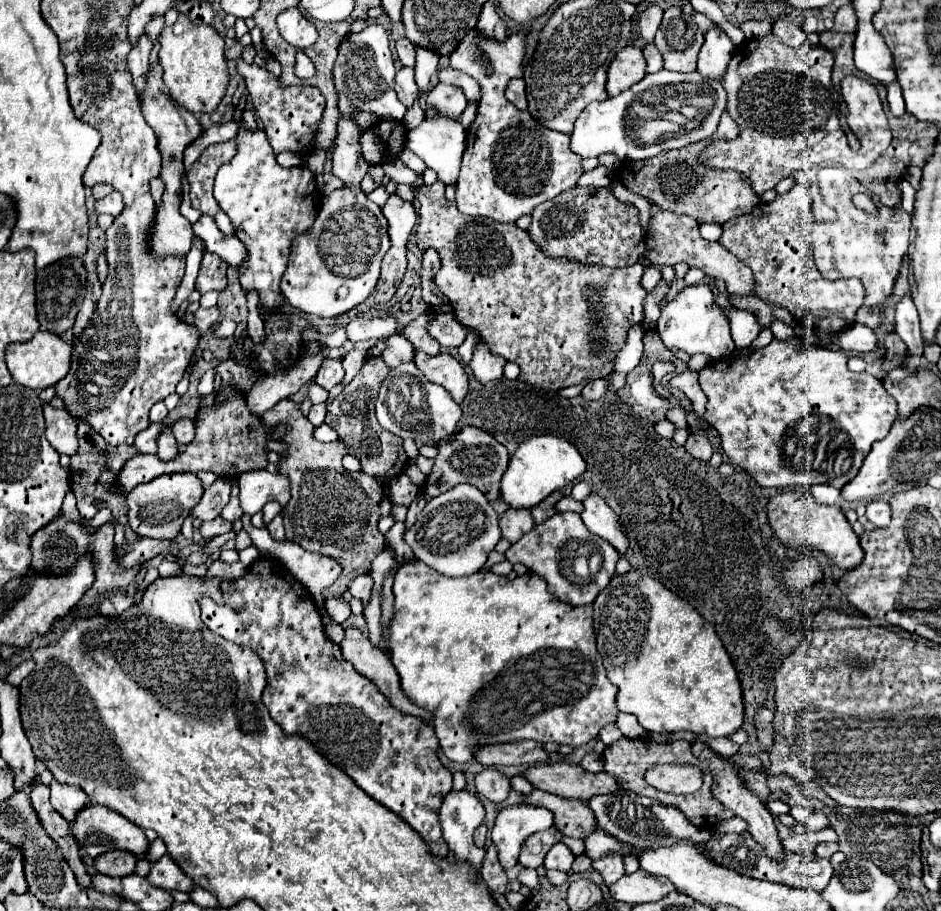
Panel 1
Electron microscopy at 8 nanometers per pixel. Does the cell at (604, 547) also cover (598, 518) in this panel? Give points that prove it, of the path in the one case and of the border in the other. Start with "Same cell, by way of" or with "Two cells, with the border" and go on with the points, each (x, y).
Two cells, with the border (580, 514), (581, 520), (588, 528), (588, 531), (611, 543), (621, 556)

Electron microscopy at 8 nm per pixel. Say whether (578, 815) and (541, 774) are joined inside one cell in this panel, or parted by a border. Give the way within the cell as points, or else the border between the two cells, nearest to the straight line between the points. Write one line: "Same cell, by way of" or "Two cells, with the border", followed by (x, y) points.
Two cells, with the border (535, 788), (541, 789), (542, 791), (547, 791), (548, 793), (553, 793), (554, 795), (559, 795), (560, 797), (576, 798), (584, 800), (586, 802)

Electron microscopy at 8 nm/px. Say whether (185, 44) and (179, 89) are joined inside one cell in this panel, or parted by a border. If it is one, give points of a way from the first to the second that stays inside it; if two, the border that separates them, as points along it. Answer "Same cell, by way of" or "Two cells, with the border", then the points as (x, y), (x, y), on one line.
Same cell, by way of (177, 56), (172, 72), (174, 86)

